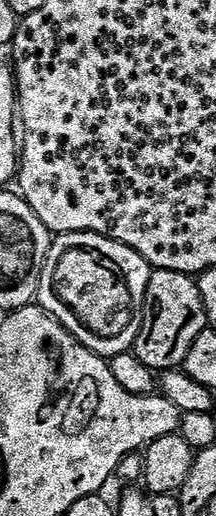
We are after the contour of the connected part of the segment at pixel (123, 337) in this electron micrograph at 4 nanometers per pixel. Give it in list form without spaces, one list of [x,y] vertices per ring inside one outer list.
[[[64,232],[50,241],[48,258],[40,274],[40,286],[36,297],[37,307],[42,308],[64,330],[71,332],[88,350],[103,358],[113,358],[122,352],[129,352],[138,337],[137,327],[130,328],[130,319],[141,313],[146,302],[146,291],[151,274],[150,263],[127,244],[121,244],[95,232]]]

